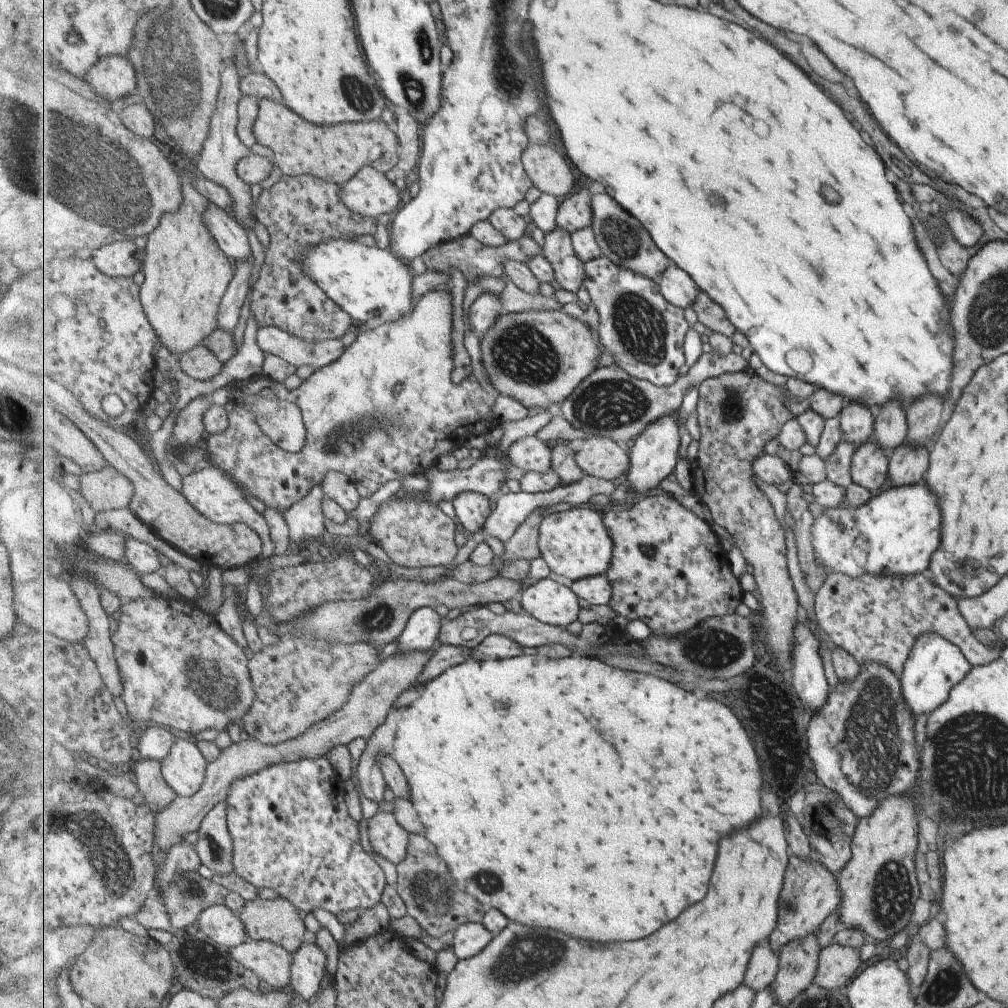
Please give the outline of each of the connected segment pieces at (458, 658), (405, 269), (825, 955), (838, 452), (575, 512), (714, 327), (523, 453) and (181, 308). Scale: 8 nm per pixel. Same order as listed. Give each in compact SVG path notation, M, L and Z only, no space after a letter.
M442 644L433 654L433 658L429 660L429 664L425 666L418 683L426 685L447 672L452 666L467 662L469 659L473 659L473 648Z
M327 240L305 250L301 266L305 266L305 274L309 274L309 278L313 278L361 327L399 322L413 314L419 301L413 296L416 276L409 268L410 262L393 254L389 246L369 248L352 240Z
M832 942L821 950L816 978L812 984L824 987L825 990L842 990L857 968L857 948Z
M840 440L835 450L824 459L826 480L845 489L852 483L849 466L851 466L851 456L857 447L857 444Z
M589 505L547 515L541 524L539 546L551 570L573 582L605 575L612 565L615 549L612 532L605 526L604 510Z
M701 291L700 297L692 308L698 320L712 331L720 332L725 336L733 336L737 331L729 316L725 314L725 308L719 306L705 291Z
M535 436L514 442L507 450L509 460L525 473L537 471L545 474L552 471L553 449Z
M186 168L180 174L181 182L185 184L185 202L175 214L165 214L159 228L148 236L148 242L143 252L144 282L141 285L140 299L152 321L157 336L168 350L180 356L189 354L197 346L201 346L213 333L219 329L221 324L217 318L220 317L221 303L224 301L225 293L232 284L236 269L233 260L225 254L219 246L216 238L213 238L209 228L203 222L204 214L211 203L204 194L199 194L195 186L197 172Z

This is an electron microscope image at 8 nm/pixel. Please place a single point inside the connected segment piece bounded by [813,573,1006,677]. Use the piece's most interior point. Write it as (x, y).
(875, 618)

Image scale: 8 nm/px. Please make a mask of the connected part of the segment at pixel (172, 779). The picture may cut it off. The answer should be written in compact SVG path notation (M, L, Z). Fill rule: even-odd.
M180 736L171 752L161 761L161 768L165 780L178 796L189 798L203 788L208 762L195 741Z

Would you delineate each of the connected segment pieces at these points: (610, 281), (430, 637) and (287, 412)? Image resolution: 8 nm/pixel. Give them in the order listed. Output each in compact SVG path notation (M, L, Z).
M599 257L585 263L587 280L584 286L591 296L599 312L601 326L599 326L599 338L607 352L614 356L615 363L625 372L629 372L635 378L645 379L657 386L671 386L680 377L679 370L685 364L685 336L689 332L689 322L683 314L683 307L679 307L661 294L659 281L647 278L613 262L611 258Z
M421 607L413 613L408 628L398 638L398 652L413 652L421 650L427 652L436 647L438 636L443 626L444 618L434 607Z
M252 396L257 424L282 449L293 453L304 449L305 423L297 404L287 400L269 400Z

